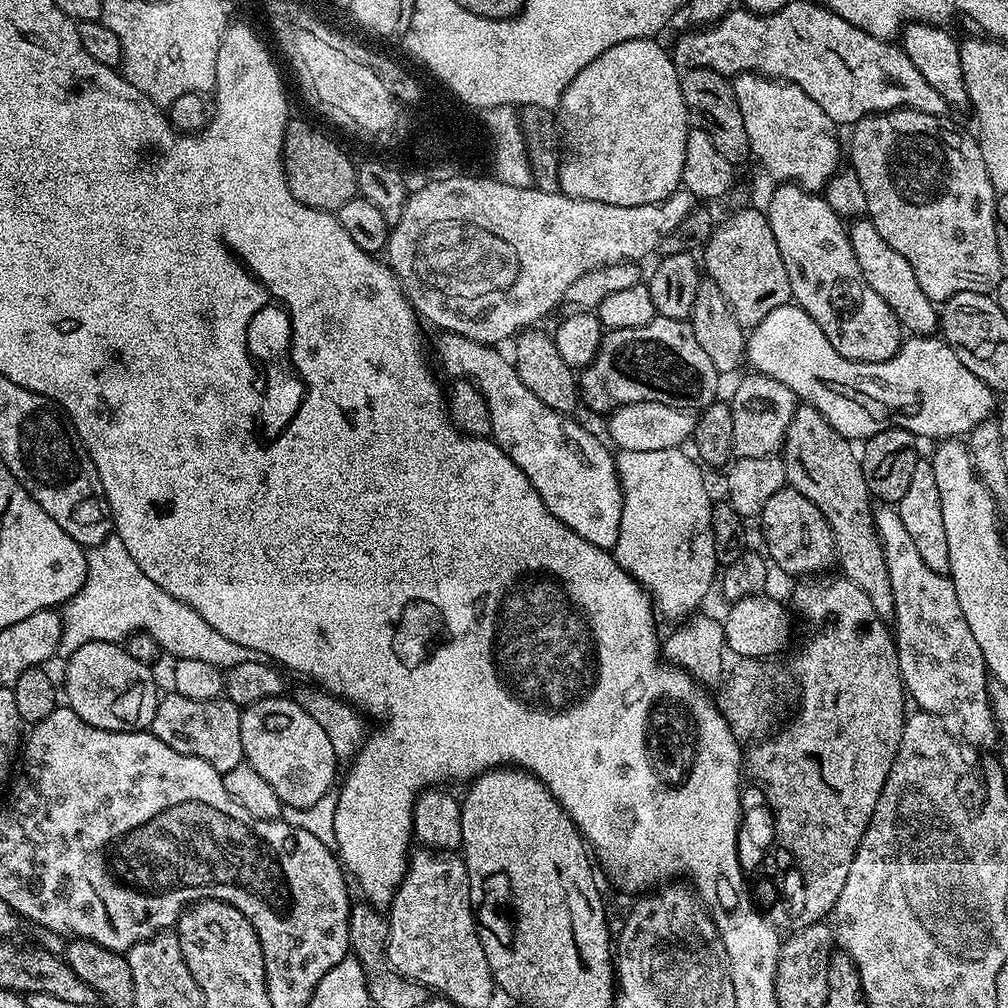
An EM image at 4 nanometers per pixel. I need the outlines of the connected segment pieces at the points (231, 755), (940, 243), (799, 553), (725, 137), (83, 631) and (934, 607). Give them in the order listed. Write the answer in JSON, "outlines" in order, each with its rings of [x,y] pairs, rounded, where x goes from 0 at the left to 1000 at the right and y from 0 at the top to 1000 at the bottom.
{"outlines":[[[[168,686],[166,689],[160,689],[156,693],[155,707],[149,724],[157,733],[165,736],[169,744],[200,752],[200,756],[208,756],[208,760],[212,760],[212,764],[219,768],[243,757],[238,719],[239,703],[235,699],[225,692],[193,694],[181,692],[181,688],[173,686]]],[[[891,107],[888,111],[870,111],[856,115],[844,124],[843,131],[845,131],[843,165],[851,173],[851,181],[855,181],[855,192],[859,192],[860,217],[864,218],[871,232],[875,232],[875,236],[879,236],[879,240],[883,240],[883,244],[887,244],[887,248],[891,248],[891,252],[895,252],[895,256],[903,260],[908,275],[911,276],[911,282],[915,284],[918,292],[926,300],[936,300],[946,292],[955,290],[987,291],[992,277],[998,272],[998,259],[992,255],[992,245],[988,235],[988,189],[982,181],[982,173],[978,173],[978,161],[974,161],[974,149],[967,134],[960,132],[959,135],[954,128],[947,127],[937,115],[908,111],[906,107]]],[[[779,482],[766,491],[753,510],[752,521],[756,539],[762,543],[761,555],[782,571],[805,572],[802,571],[805,567],[813,567],[824,556],[826,559],[830,555],[829,539],[815,506],[804,494],[792,490],[792,486]]],[[[684,66],[675,76],[675,88],[677,101],[681,101],[684,124],[692,129],[700,129],[700,133],[704,133],[704,141],[708,141],[712,153],[716,153],[720,161],[734,165],[738,158],[743,158],[740,121],[736,121],[736,109],[732,105],[732,97],[723,76],[703,67]]],[[[114,530],[86,545],[85,551],[85,573],[77,589],[70,591],[62,603],[57,652],[71,651],[73,645],[77,645],[77,641],[85,641],[85,637],[113,639],[126,636],[132,629],[142,629],[153,633],[153,637],[157,637],[157,641],[175,655],[192,653],[192,657],[208,657],[208,661],[219,665],[260,654],[256,645],[228,637],[224,629],[216,629],[216,625],[206,620],[204,613],[200,613],[191,603],[165,589],[161,581],[149,577],[149,573],[137,565],[137,558],[129,554],[129,546],[121,542]]],[[[870,503],[867,511],[869,534],[877,547],[877,557],[881,563],[881,572],[887,589],[887,634],[889,646],[893,649],[893,669],[900,689],[904,693],[905,690],[909,693],[910,703],[932,712],[938,723],[951,731],[957,739],[965,738],[968,742],[980,742],[990,734],[984,701],[980,698],[982,664],[970,637],[966,637],[966,629],[962,629],[962,621],[958,617],[943,574],[936,567],[923,565],[923,562],[915,558],[907,538],[903,538],[903,530],[899,527],[899,522],[895,522],[895,514],[888,503]]]]}

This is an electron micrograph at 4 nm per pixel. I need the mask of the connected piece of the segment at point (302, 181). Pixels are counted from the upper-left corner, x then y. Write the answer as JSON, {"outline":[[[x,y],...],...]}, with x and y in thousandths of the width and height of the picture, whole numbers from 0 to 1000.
{"outline":[[[287,118],[282,130],[282,175],[288,185],[288,192],[298,202],[313,206],[316,210],[332,211],[354,193],[354,164],[320,131],[306,119]]]}

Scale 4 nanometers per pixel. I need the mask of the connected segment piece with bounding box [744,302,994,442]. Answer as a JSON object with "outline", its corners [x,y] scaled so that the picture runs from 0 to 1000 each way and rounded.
{"outline":[[[783,300],[772,304],[772,308],[764,308],[764,312],[760,312],[752,323],[744,326],[740,333],[738,352],[747,370],[768,375],[776,379],[776,383],[784,383],[791,395],[812,406],[823,419],[823,423],[831,427],[831,431],[846,438],[856,438],[862,433],[888,424],[903,427],[910,435],[952,435],[970,423],[970,419],[985,412],[984,386],[962,371],[954,359],[950,359],[950,351],[944,344],[928,332],[906,332],[901,336],[894,340],[889,353],[882,357],[860,361],[835,355],[823,335],[815,331],[812,319],[808,319],[808,315],[804,315],[804,312],[800,312],[800,308],[796,308],[793,302]]]}

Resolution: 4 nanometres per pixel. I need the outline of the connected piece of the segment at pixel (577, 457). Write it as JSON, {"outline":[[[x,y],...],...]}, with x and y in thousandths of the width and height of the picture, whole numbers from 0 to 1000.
{"outline":[[[438,328],[437,334],[433,337],[433,353],[437,356],[437,361],[448,373],[460,373],[456,375],[466,375],[467,380],[471,382],[477,393],[484,399],[484,414],[488,420],[486,430],[487,436],[491,437],[492,441],[502,448],[510,459],[514,462],[514,466],[518,466],[518,470],[522,470],[522,474],[526,474],[526,478],[530,482],[530,486],[534,486],[534,490],[538,494],[538,498],[546,506],[546,510],[550,510],[550,514],[554,514],[562,522],[565,522],[565,526],[569,526],[571,530],[577,534],[581,534],[583,538],[589,542],[600,546],[610,545],[613,538],[613,530],[615,529],[615,514],[617,502],[619,501],[618,489],[615,487],[615,473],[611,470],[611,452],[603,449],[604,441],[598,436],[594,437],[587,429],[582,429],[577,422],[571,417],[566,417],[563,413],[559,413],[559,408],[547,405],[542,399],[538,399],[538,395],[534,395],[534,391],[530,391],[522,383],[522,379],[518,379],[518,375],[514,375],[512,370],[512,362],[507,356],[504,357],[498,350],[487,341],[475,341],[473,337],[468,337],[465,333],[456,333],[453,329]]]}

